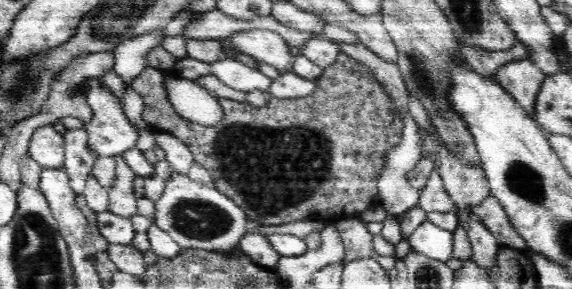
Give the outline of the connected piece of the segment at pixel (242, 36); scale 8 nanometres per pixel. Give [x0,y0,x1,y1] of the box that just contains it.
[217,30,296,69]

